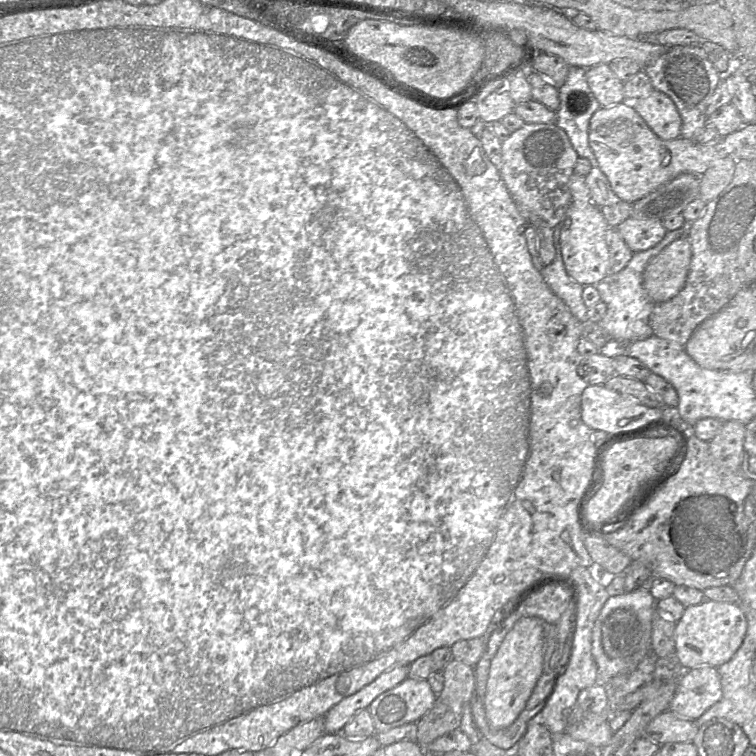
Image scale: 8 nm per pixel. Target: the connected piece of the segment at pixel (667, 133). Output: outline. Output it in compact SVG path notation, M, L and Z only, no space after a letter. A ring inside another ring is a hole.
M653 89L649 96L632 102L636 112L662 140L681 137L682 119L673 100Z

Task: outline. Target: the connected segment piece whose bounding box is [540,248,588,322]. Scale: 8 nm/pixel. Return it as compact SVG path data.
M556 248L553 262L544 266L540 272L552 292L565 303L574 317L580 322L587 322L587 307L582 298L584 286L568 275L561 248Z

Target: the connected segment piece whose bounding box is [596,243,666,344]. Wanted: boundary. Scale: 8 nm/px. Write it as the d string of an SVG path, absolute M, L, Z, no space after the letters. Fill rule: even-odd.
M658 243L648 250L634 253L624 269L618 273L609 274L596 285L601 301L607 305L606 314L598 325L611 337L613 343L626 344L653 335L649 317L655 303L643 287L643 273L649 261L665 247L665 244Z

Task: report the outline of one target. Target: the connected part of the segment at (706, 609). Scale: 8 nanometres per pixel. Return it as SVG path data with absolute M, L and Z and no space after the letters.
M705 599L700 604L686 607L681 619L676 623L675 628L676 655L682 667L686 671L701 666L718 668L727 663L741 647L747 632L747 626L746 616L737 604Z

